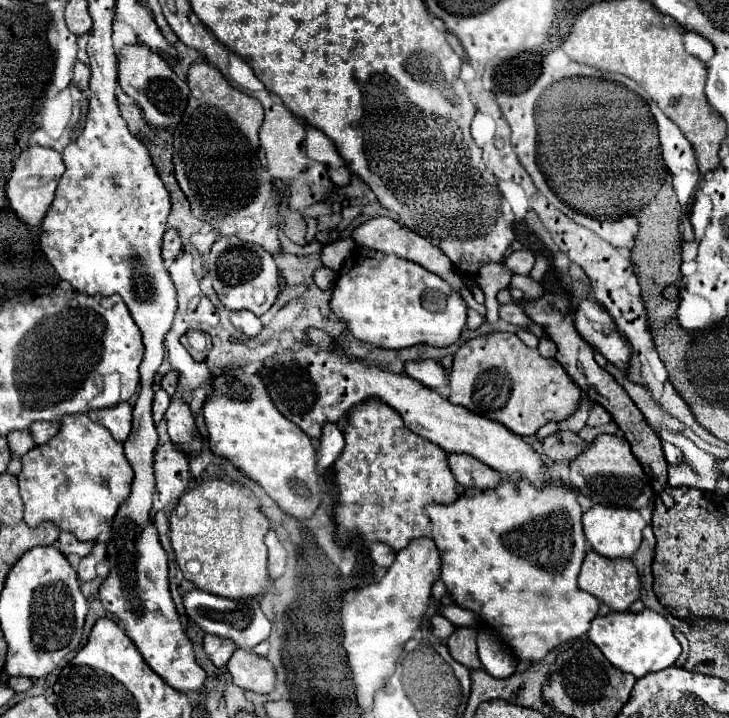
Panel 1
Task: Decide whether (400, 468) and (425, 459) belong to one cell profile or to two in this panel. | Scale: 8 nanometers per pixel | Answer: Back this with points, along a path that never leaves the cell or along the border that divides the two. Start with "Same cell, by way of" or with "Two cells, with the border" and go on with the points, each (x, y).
Same cell, by way of (413, 464)

